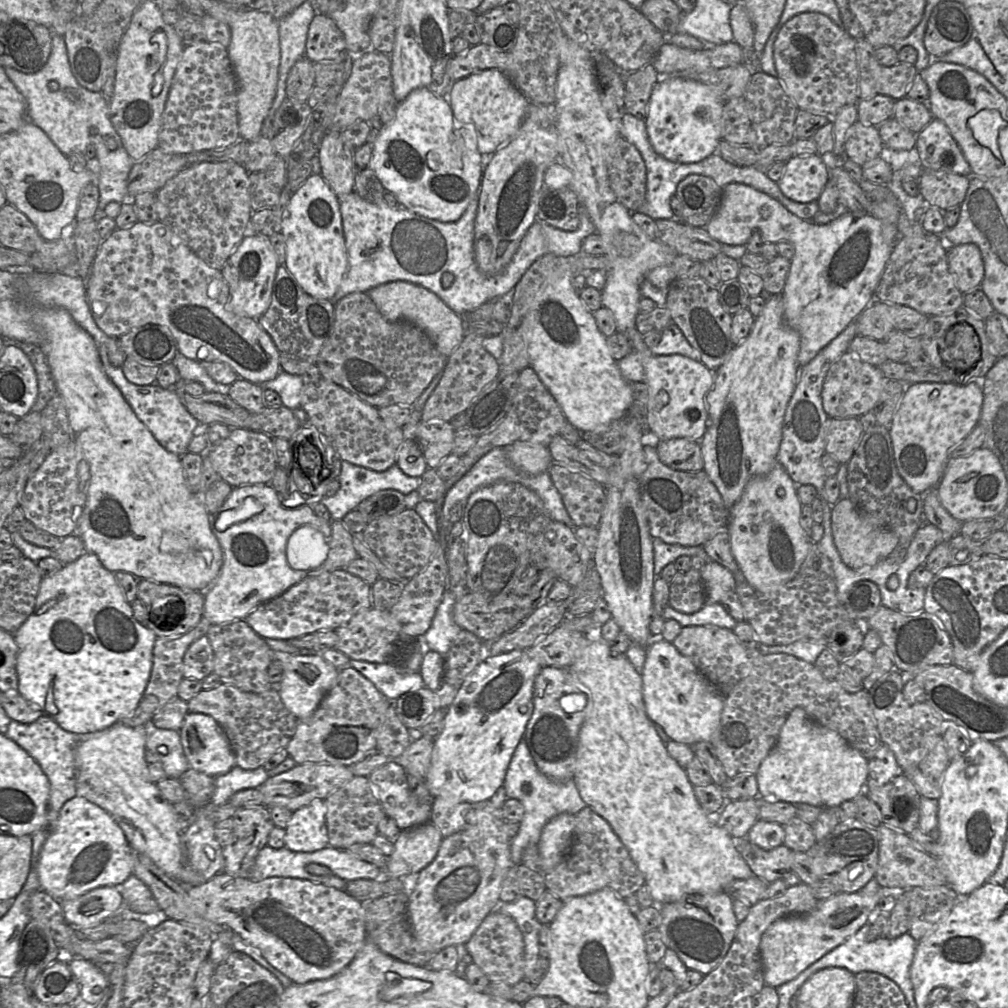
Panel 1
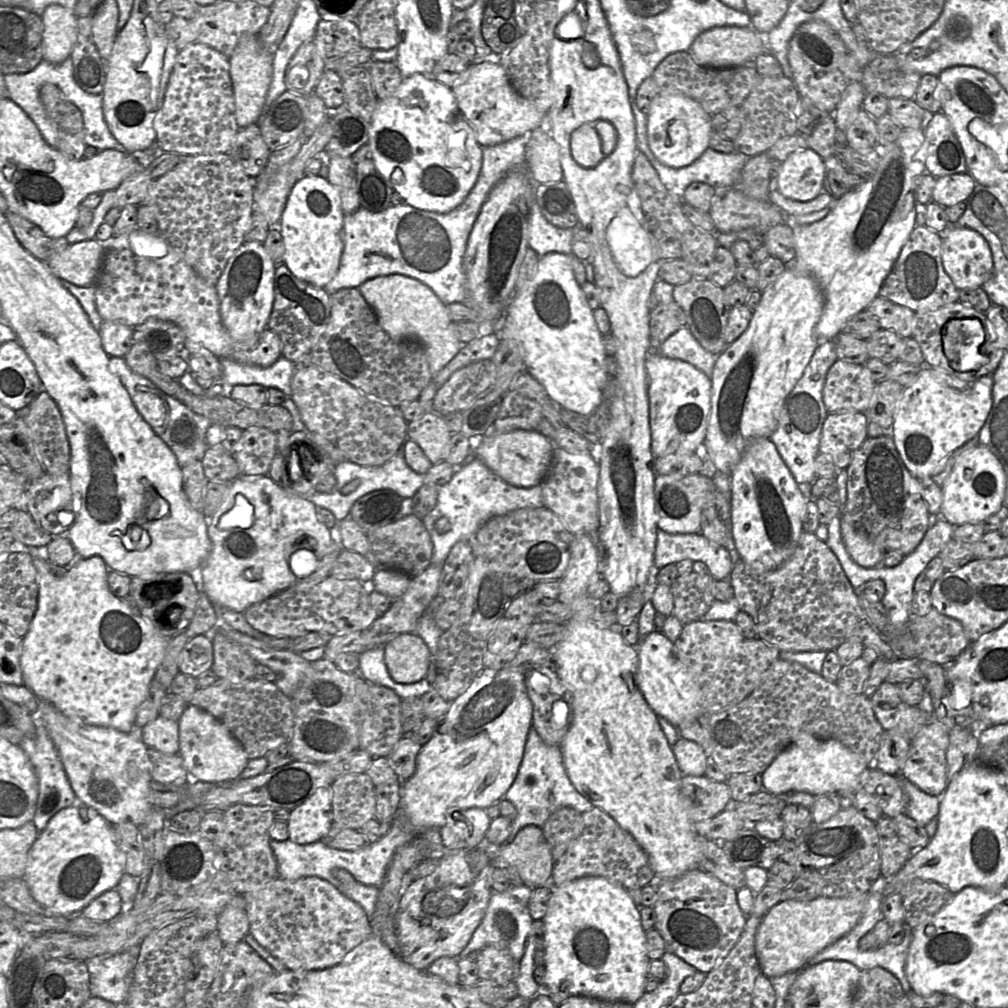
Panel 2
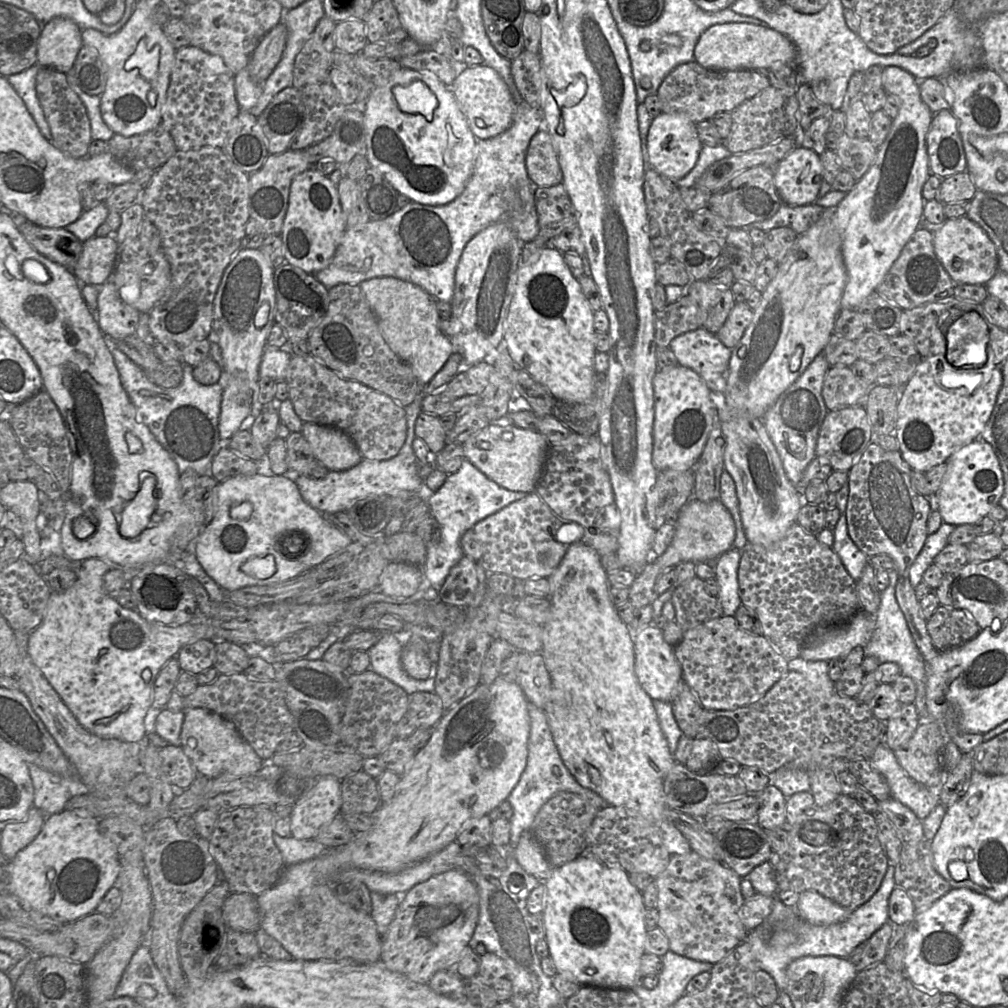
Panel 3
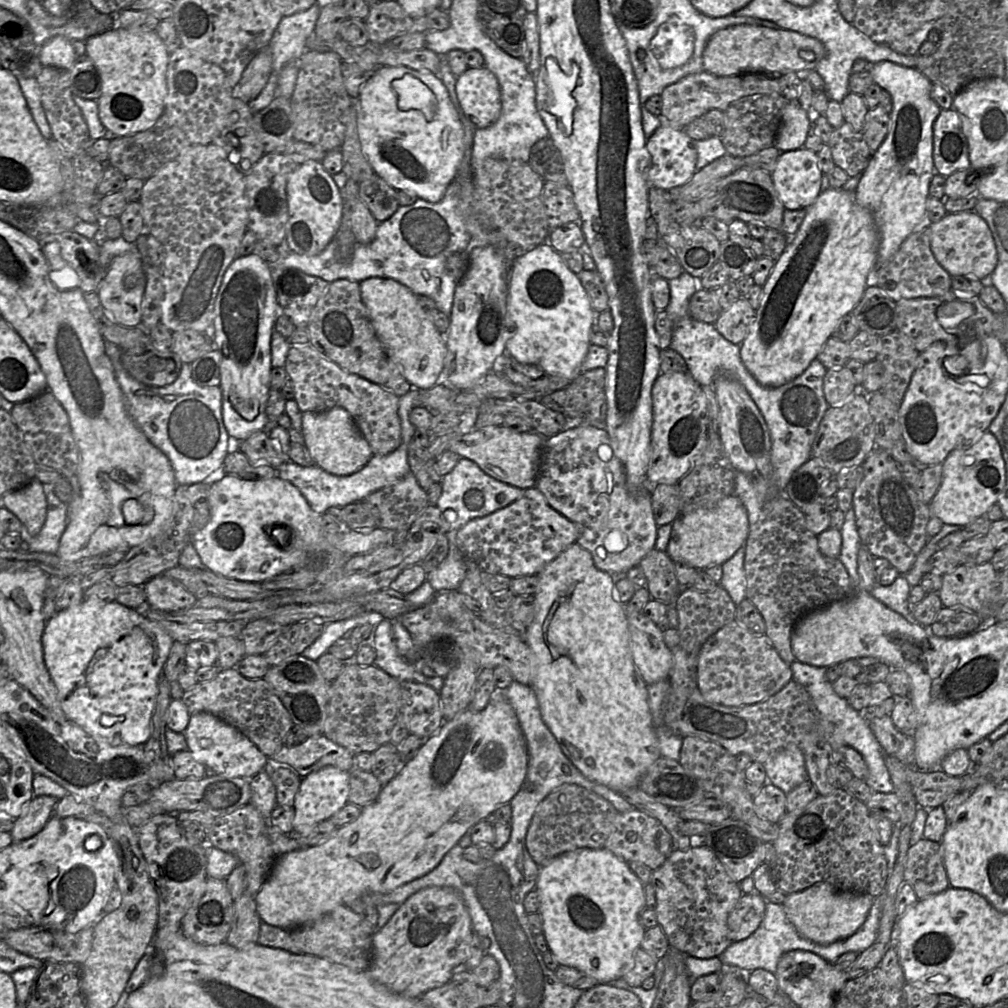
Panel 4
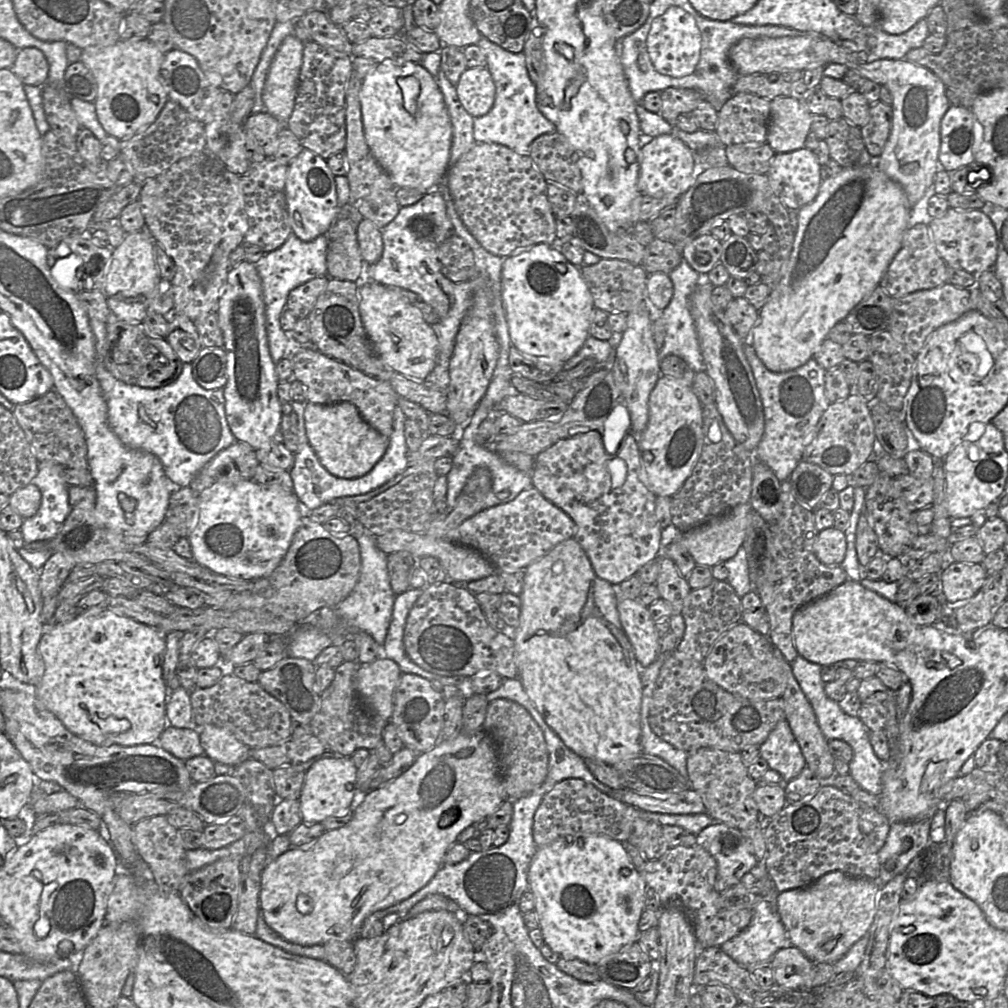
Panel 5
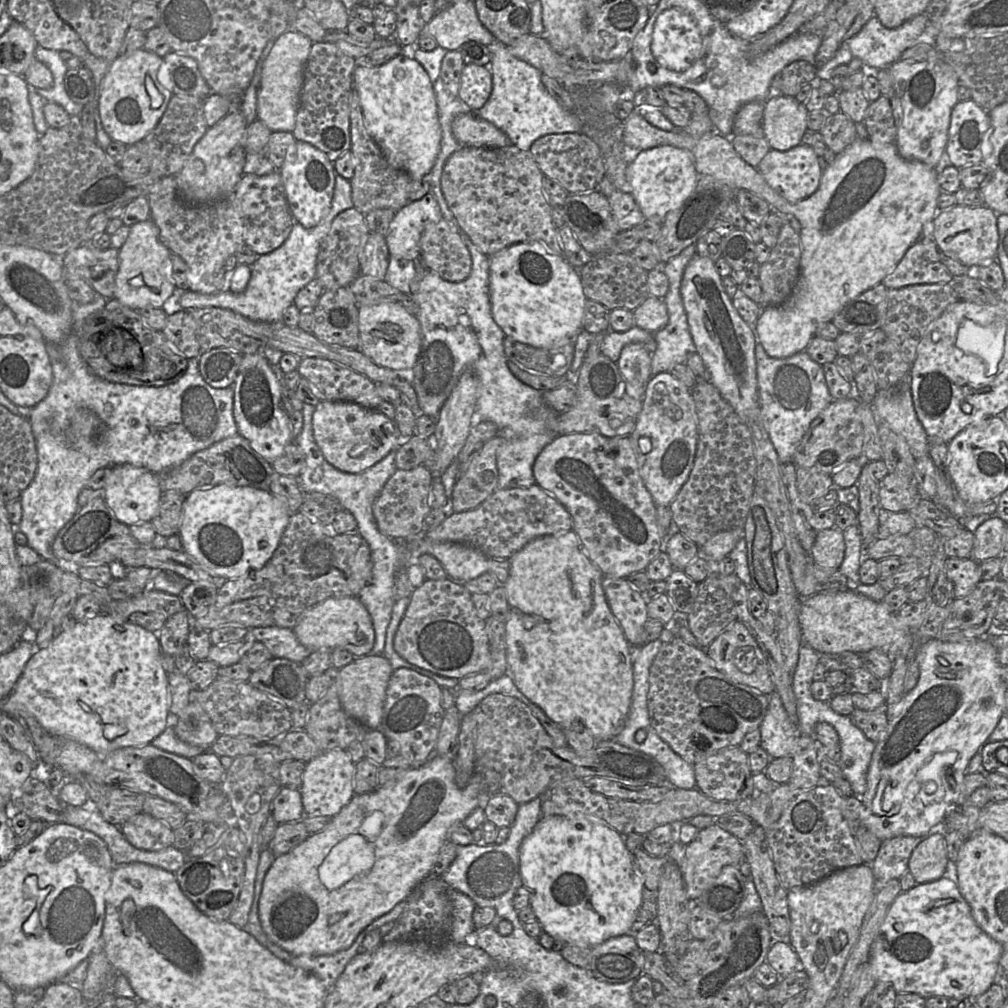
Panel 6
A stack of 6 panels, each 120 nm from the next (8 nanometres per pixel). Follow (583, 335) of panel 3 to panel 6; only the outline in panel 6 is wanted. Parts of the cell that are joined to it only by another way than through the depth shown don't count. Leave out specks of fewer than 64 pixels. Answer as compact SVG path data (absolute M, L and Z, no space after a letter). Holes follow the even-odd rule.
M540 241L516 243L497 252L490 257L489 261L489 293L492 317L496 324L502 329L506 336L514 340L536 348L554 348L563 346L569 342L575 341L579 331L583 329L583 320L585 313L585 304L587 298L584 293L582 280L579 270L572 266L563 256L554 254L549 251Z

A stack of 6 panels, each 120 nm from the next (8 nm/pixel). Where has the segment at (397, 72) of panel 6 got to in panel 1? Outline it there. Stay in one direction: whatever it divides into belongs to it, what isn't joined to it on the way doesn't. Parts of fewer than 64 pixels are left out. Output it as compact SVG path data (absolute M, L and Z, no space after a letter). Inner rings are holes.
M426 88L413 90L398 103L395 118L382 126L372 147L371 167L383 187L392 192L404 208L420 216L444 223L455 222L479 193L483 168L474 126L456 119L448 102L448 92L438 96Z

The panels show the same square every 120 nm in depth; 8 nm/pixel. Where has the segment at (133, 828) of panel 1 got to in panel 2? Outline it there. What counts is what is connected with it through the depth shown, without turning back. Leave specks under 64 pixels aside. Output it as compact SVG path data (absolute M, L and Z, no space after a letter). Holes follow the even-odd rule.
M39 700L37 716L44 722L54 742L75 795L85 805L95 809L110 824L116 825L128 821L139 827L153 808L149 801L152 765L147 754L148 746L131 733L111 727L82 724L65 716L53 705L44 701Z

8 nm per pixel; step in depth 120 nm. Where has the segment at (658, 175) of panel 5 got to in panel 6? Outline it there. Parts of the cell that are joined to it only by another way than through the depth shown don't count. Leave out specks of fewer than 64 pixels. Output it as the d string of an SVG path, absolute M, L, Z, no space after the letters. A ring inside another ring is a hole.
M670 145L656 146L632 154L627 167L627 187L645 219L663 222L666 215L679 208L697 186L699 175L693 158L684 149Z

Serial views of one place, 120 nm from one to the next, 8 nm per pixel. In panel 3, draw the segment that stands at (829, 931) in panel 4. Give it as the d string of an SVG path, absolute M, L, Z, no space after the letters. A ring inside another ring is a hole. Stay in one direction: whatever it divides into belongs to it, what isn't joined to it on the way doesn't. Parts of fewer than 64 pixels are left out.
M814 890L800 893L795 910L801 920L812 925L836 924L844 921L852 911Z

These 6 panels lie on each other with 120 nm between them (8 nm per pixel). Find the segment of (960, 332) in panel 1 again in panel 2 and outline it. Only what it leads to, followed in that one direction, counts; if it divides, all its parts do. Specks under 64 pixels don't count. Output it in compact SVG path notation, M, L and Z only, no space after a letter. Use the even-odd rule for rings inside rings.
M975 318L951 319L942 333L944 355L955 372L968 372L984 365L989 359L980 351L985 331Z

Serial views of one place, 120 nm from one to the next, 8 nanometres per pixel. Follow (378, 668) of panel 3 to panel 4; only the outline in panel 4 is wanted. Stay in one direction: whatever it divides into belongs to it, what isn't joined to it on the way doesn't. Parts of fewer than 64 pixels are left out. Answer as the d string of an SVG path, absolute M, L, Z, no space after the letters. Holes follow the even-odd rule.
M383 619L374 627L369 641L376 651L374 665L399 682L412 681L425 684L437 693L443 687L444 679L439 676L426 677L416 671L413 664L406 661L398 652L394 641L392 621Z

